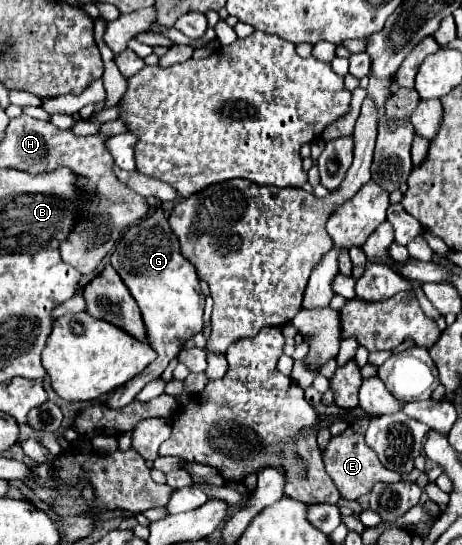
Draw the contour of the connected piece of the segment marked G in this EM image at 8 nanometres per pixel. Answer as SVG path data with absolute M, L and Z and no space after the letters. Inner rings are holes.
M161 209L125 231L111 255L111 265L139 303L149 343L157 351L157 359L139 377L131 379L127 387L117 389L111 397L103 401L105 407L119 409L131 403L149 381L157 379L165 371L169 361L177 357L181 347L203 329L205 295L199 287L195 267L181 255L179 241Z

